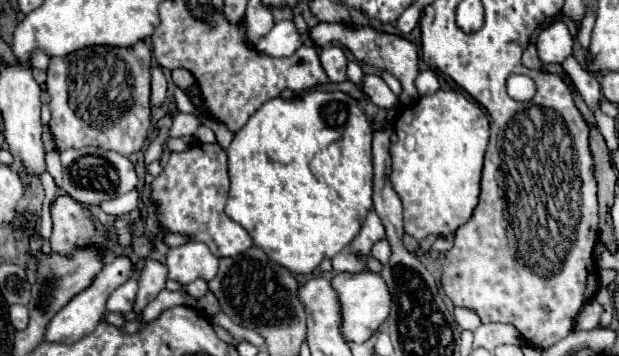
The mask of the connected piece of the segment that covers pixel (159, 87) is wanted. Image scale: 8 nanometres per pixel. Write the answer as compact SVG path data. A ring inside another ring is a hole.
M159 65L151 69L150 105L160 107L166 101L166 75Z

